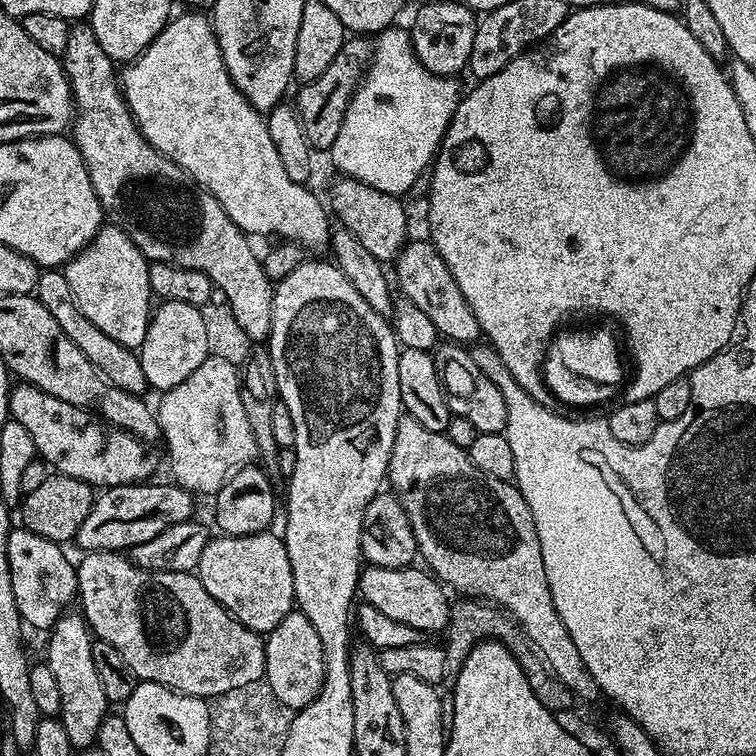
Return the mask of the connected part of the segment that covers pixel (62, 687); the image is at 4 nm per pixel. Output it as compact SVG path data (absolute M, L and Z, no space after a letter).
M69 611L52 625L47 636L46 663L58 682L58 698L60 699L58 719L66 726L66 734L70 738L73 749L80 750L80 748L88 747L91 749L96 742L98 726L110 710L106 690L102 690L98 670L94 670L93 633L79 611L72 613Z

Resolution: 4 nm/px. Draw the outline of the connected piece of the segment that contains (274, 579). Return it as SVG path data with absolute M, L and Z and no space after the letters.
M265 530L253 536L225 536L209 539L198 575L202 586L239 624L257 634L273 632L293 611L294 574L283 539L275 531Z

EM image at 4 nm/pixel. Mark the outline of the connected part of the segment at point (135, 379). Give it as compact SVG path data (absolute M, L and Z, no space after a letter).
M41 271L34 295L39 304L46 306L46 310L50 310L50 314L54 314L54 322L58 322L58 326L62 326L66 338L70 338L70 342L74 342L74 346L78 346L78 350L82 350L82 354L86 354L88 361L100 371L100 375L108 383L133 394L143 393L142 390L149 387L140 365L139 355L133 349L124 348L106 334L102 334L102 330L98 330L98 326L94 326L94 322L90 322L90 318L86 318L86 314L82 314L80 307L72 301L70 286L66 282L63 271Z

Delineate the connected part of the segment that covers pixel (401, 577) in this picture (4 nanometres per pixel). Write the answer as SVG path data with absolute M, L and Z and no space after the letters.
M368 566L361 571L358 592L362 600L364 596L368 608L386 614L386 618L410 626L422 634L428 632L440 634L448 626L450 609L448 609L447 594L449 593L442 587L441 581L427 571L424 572L419 572L416 566L406 568Z

